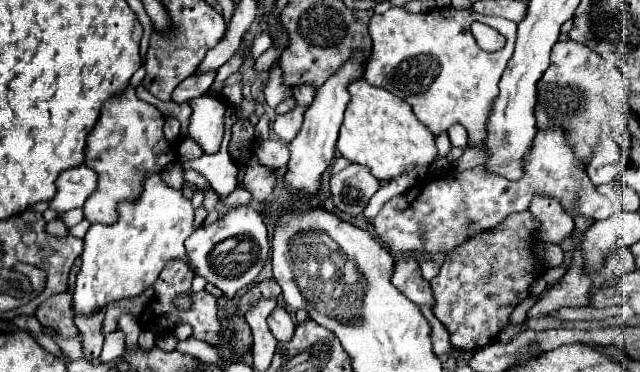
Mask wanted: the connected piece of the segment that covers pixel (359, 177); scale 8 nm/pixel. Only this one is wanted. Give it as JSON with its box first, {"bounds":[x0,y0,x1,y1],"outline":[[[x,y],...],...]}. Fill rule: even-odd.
{"bounds":[331,165,379,215],"outline":[[[349,165],[339,175],[331,177],[333,203],[349,215],[361,215],[377,189],[379,181],[373,179],[367,167]]]}

